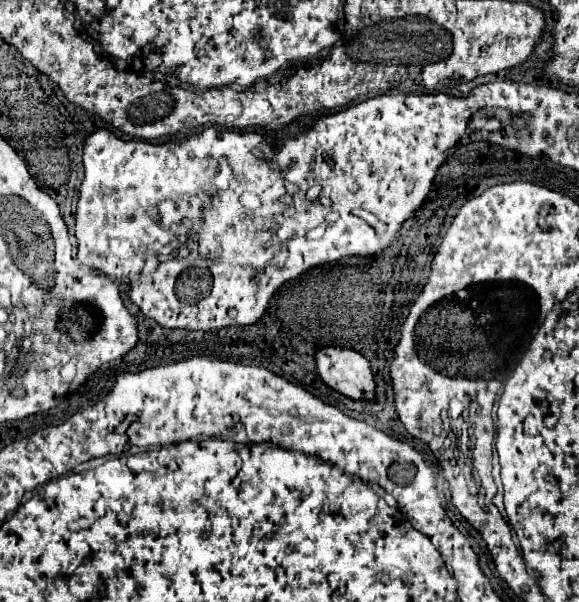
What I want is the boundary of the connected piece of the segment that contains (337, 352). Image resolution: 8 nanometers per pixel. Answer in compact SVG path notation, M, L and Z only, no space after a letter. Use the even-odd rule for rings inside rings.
M326 346L316 352L318 374L336 392L362 400L374 400L374 376L368 360L352 348Z

